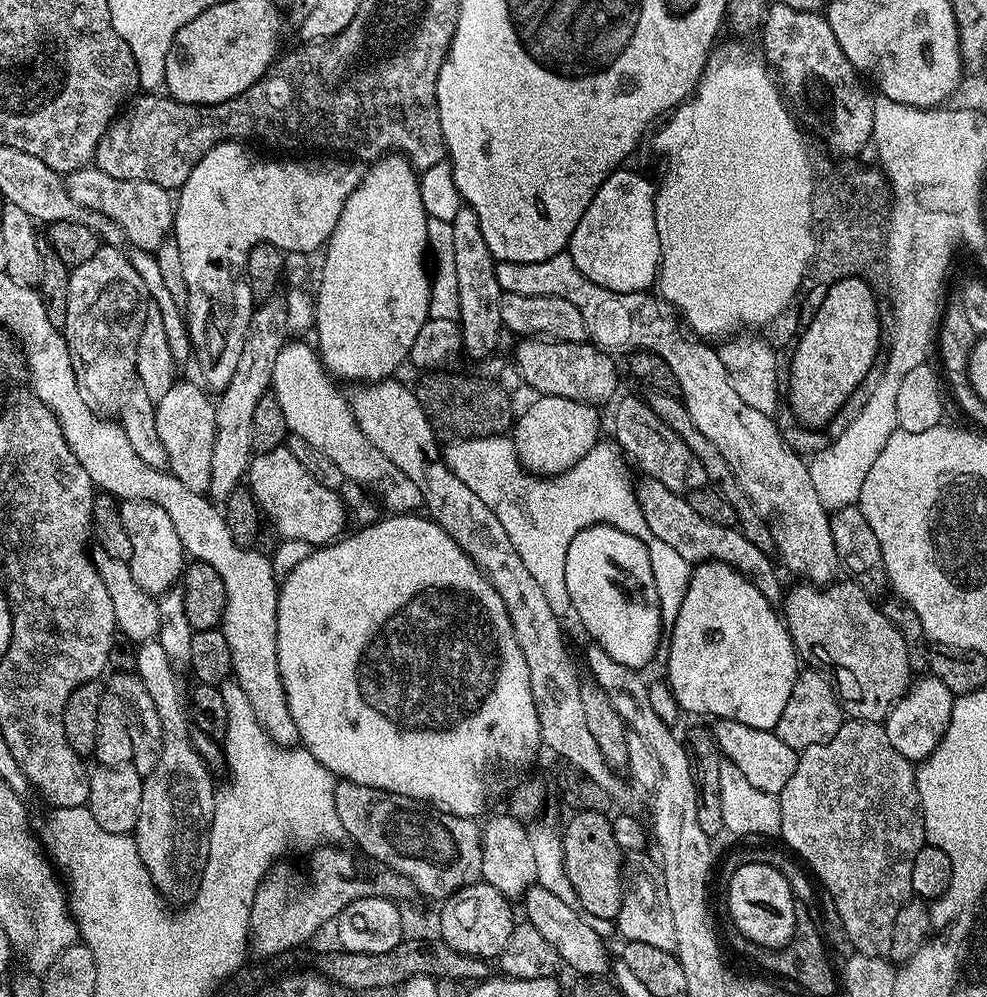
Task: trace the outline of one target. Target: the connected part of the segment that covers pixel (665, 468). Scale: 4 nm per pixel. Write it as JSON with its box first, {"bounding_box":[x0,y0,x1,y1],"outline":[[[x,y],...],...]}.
{"bounding_box":[615,396,708,494],"outline":[[[636,396],[619,397],[620,405],[616,408],[616,436],[615,443],[619,444],[620,451],[625,457],[631,458],[641,468],[644,476],[652,476],[658,482],[662,482],[662,486],[666,486],[672,492],[687,494],[693,492],[696,488],[705,487],[708,484],[706,478],[706,470],[702,470],[702,462],[698,462],[698,458],[692,453],[692,448],[686,446],[686,442],[682,442],[682,438],[678,434],[674,434],[660,421],[654,413],[652,413],[652,405],[647,399],[639,400]]]}

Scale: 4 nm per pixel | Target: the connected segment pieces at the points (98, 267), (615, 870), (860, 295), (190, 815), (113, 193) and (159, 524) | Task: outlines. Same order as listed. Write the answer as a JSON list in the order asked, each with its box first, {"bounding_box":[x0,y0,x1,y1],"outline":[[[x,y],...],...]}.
[{"bounding_box":[62,246,149,414],"outline":[[[102,246],[88,262],[71,269],[66,290],[66,322],[62,325],[64,341],[70,350],[70,358],[76,375],[76,385],[82,394],[82,402],[97,414],[112,414],[120,407],[121,400],[136,380],[136,343],[142,334],[142,322],[146,318],[146,301],[149,299],[142,274],[134,270],[129,253],[119,252],[116,246]]]},{"bounding_box":[561,812,622,921],"outline":[[[576,812],[562,828],[561,839],[564,851],[564,866],[567,878],[574,888],[575,903],[582,909],[585,917],[594,917],[615,921],[622,903],[622,851],[616,844],[612,833],[612,821],[603,812]]]},{"bounding_box":[786,281,882,428],"outline":[[[844,281],[832,289],[832,295],[825,300],[824,308],[821,308],[820,316],[812,325],[812,331],[808,332],[803,340],[794,344],[790,352],[791,364],[789,366],[789,390],[786,400],[792,403],[792,412],[808,428],[820,428],[828,424],[844,408],[844,403],[859,393],[859,383],[866,378],[867,371],[878,360],[880,352],[880,336],[882,330],[876,325],[875,308],[872,305],[872,297],[868,289],[859,281]]]},{"bounding_box":[134,642,217,902],"outline":[[[144,642],[135,649],[136,651],[136,667],[134,669],[137,676],[142,678],[142,682],[146,686],[146,690],[150,690],[150,698],[154,698],[154,706],[158,710],[158,722],[162,722],[162,750],[158,762],[154,766],[154,770],[149,776],[144,777],[144,789],[142,790],[142,806],[140,807],[140,817],[136,823],[136,831],[134,839],[138,846],[138,854],[142,858],[142,862],[146,866],[146,870],[150,874],[150,878],[154,882],[154,886],[160,891],[161,896],[165,901],[173,902],[172,900],[184,900],[180,902],[188,902],[193,899],[194,893],[198,887],[201,872],[204,871],[204,863],[208,861],[208,835],[210,834],[210,826],[214,818],[214,806],[216,805],[217,789],[212,788],[212,776],[208,773],[209,765],[201,756],[196,752],[196,748],[192,745],[193,733],[190,730],[190,708],[186,703],[186,688],[180,685],[180,676],[178,673],[177,665],[172,663],[171,658],[166,654],[166,650],[162,650],[159,642]]]},{"bounding_box":[66,166,173,253],"outline":[[[89,166],[67,173],[66,183],[70,198],[74,198],[78,206],[114,221],[132,248],[155,253],[156,248],[162,246],[162,242],[169,239],[173,231],[173,193],[154,182],[110,178],[110,174]]]},{"bounding_box":[120,500,186,598],"outline":[[[145,500],[123,501],[120,504],[120,517],[132,547],[130,563],[134,582],[138,582],[138,586],[142,586],[142,590],[146,590],[153,598],[159,597],[181,579],[186,567],[186,553],[178,534],[174,530],[174,522],[170,522],[170,518],[166,514],[166,510],[162,510],[162,506],[154,506],[154,502],[146,502]]]}]

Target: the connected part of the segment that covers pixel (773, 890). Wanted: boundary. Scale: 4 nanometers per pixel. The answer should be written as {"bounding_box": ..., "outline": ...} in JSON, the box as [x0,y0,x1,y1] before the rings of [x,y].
{"bounding_box":[726,864,795,949],"outline":[[[744,864],[737,867],[726,885],[728,912],[737,933],[764,949],[778,949],[791,942],[795,932],[795,904],[786,878],[774,866]]]}

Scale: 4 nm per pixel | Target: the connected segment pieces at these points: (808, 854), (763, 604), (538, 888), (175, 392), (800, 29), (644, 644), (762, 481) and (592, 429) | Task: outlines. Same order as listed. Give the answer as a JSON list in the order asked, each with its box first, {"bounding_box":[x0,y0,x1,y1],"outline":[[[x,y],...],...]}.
[{"bounding_box":[778,718,926,957],"outline":[[[848,718],[845,719],[844,725],[838,730],[838,734],[834,734],[834,738],[830,738],[824,744],[815,744],[805,748],[799,753],[798,766],[794,766],[794,774],[790,777],[790,782],[786,782],[786,786],[780,792],[778,799],[780,801],[780,813],[782,814],[779,835],[784,836],[785,842],[797,852],[792,851],[807,865],[811,875],[816,880],[818,878],[824,883],[824,888],[828,891],[833,906],[836,907],[836,916],[840,919],[840,924],[844,927],[849,942],[856,947],[853,949],[862,956],[887,957],[890,953],[890,934],[894,930],[894,918],[898,915],[898,910],[902,910],[904,903],[913,895],[912,871],[914,870],[914,858],[918,858],[918,850],[923,848],[926,843],[924,815],[920,813],[920,798],[916,789],[916,768],[913,761],[907,760],[905,756],[898,754],[898,750],[894,750],[890,738],[886,738],[883,723],[875,720]]]},{"bounding_box":[666,560,798,730],"outline":[[[705,560],[703,564],[697,564],[693,567],[692,577],[686,586],[686,594],[682,598],[682,606],[678,606],[678,616],[674,618],[674,626],[670,629],[669,636],[672,637],[669,640],[667,637],[666,640],[666,648],[668,644],[666,683],[668,689],[674,694],[681,713],[693,712],[696,716],[712,716],[711,718],[721,720],[733,720],[734,722],[742,722],[746,726],[754,726],[758,730],[775,729],[778,718],[782,718],[782,710],[786,710],[786,701],[790,698],[790,690],[794,690],[798,671],[798,665],[796,665],[798,653],[788,633],[788,625],[784,623],[781,613],[777,609],[775,612],[772,608],[775,608],[773,601],[767,600],[758,590],[758,586],[754,586],[743,572],[737,572],[736,569],[724,564],[721,560]]]},{"bounding_box":[522,883,610,976],"outline":[[[533,883],[531,888],[524,891],[522,903],[523,919],[530,926],[534,926],[534,930],[542,933],[542,938],[546,938],[546,942],[554,946],[561,961],[573,968],[573,973],[581,976],[604,976],[609,971],[610,957],[608,958],[608,952],[604,949],[605,941],[588,925],[587,919],[572,904],[562,902],[557,895],[538,883]]]},{"bounding_box":[156,378,216,494],"outline":[[[184,378],[177,379],[162,400],[156,402],[156,421],[158,438],[162,438],[162,450],[166,450],[168,459],[167,471],[176,476],[182,486],[190,486],[190,490],[204,494],[210,486],[210,457],[214,454],[216,406],[213,397],[199,383],[196,384],[191,384]]]},{"bounding_box":[763,2,874,157],"outline":[[[776,2],[764,16],[763,32],[763,59],[774,69],[799,123],[805,129],[813,128],[833,148],[833,153],[841,152],[841,157],[863,153],[874,130],[874,96],[860,85],[862,77],[842,52],[842,46],[838,46],[838,38],[834,38],[827,19],[820,12],[794,10],[794,6]]]},{"bounding_box":[564,524,662,670],"outline":[[[591,524],[589,528],[576,532],[566,550],[564,588],[570,590],[570,602],[576,611],[579,627],[584,627],[592,635],[591,639],[610,654],[610,658],[637,670],[644,670],[655,658],[656,647],[662,644],[660,607],[654,590],[654,574],[650,571],[650,554],[637,536],[609,524]]]},{"bounding_box":[496,251,841,586],"outline":[[[567,251],[554,254],[554,258],[546,258],[542,262],[501,260],[496,265],[496,277],[501,292],[566,298],[566,302],[578,306],[578,314],[582,314],[582,322],[586,322],[588,340],[603,352],[609,354],[653,352],[663,358],[666,366],[670,366],[670,370],[676,375],[678,395],[684,401],[694,426],[698,426],[698,430],[702,430],[702,434],[710,438],[712,447],[721,452],[722,458],[726,458],[732,477],[736,479],[740,489],[748,495],[748,500],[758,515],[768,524],[770,534],[776,543],[776,552],[784,559],[785,566],[796,575],[796,578],[803,578],[817,586],[827,586],[837,579],[836,572],[839,573],[841,567],[838,554],[834,550],[834,537],[830,534],[830,512],[824,507],[818,494],[814,494],[814,482],[810,482],[810,470],[806,460],[784,441],[779,426],[772,421],[773,417],[769,413],[754,410],[754,406],[746,406],[746,402],[738,398],[732,380],[726,374],[726,366],[720,353],[711,343],[689,335],[682,327],[681,321],[671,311],[660,313],[661,305],[655,295],[652,297],[648,292],[615,292],[590,282],[590,278],[586,278],[582,270],[574,266]]]},{"bounding_box":[510,396,601,477],"outline":[[[557,396],[535,397],[536,401],[515,417],[510,439],[518,454],[521,466],[534,476],[550,477],[570,470],[601,439],[600,416],[591,404]]]}]

